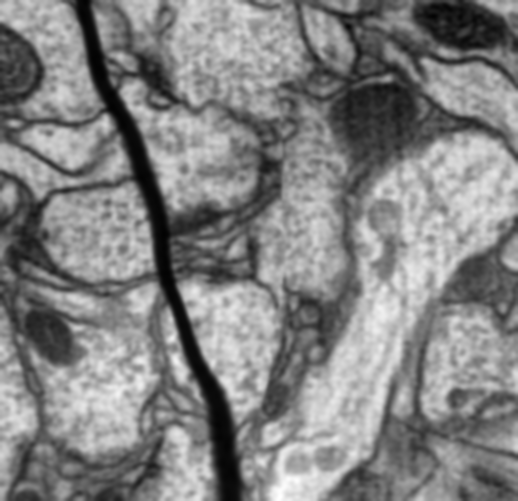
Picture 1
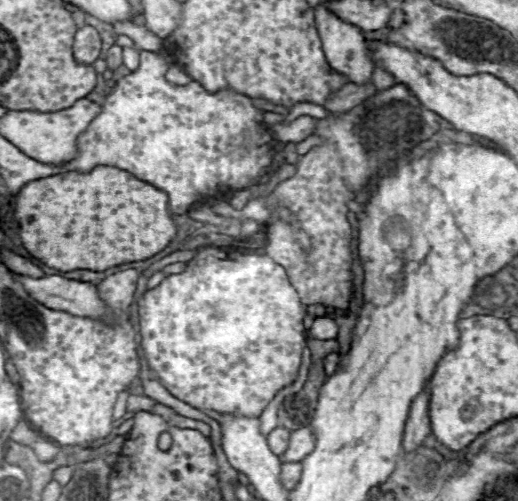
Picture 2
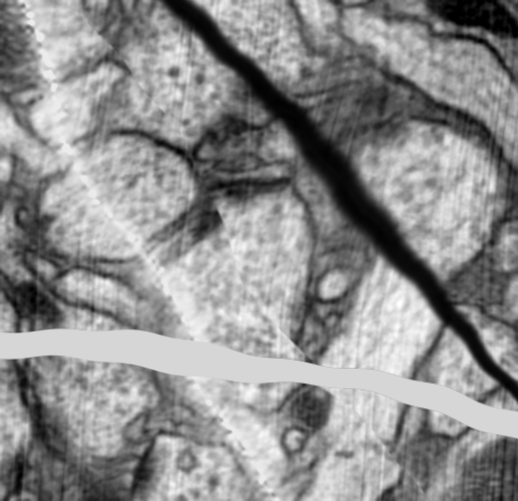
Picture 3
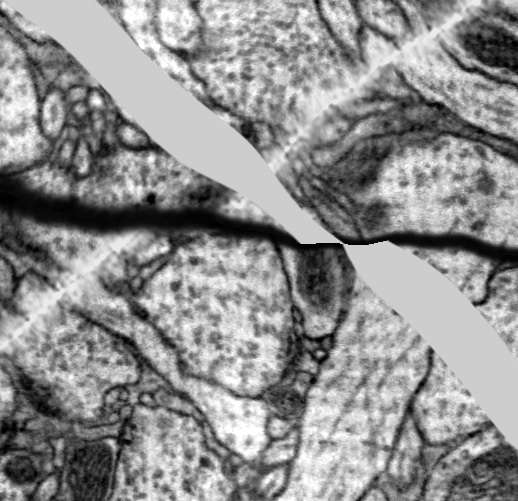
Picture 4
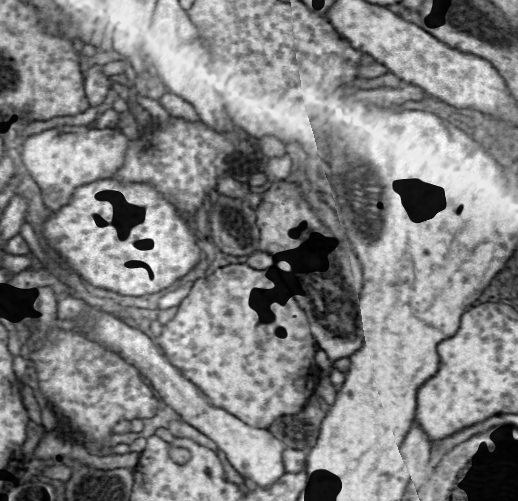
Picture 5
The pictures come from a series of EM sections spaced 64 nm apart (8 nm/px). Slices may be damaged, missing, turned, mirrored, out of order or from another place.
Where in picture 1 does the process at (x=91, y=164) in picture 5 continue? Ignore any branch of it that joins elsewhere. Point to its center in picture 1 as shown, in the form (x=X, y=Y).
(x=72, y=148)

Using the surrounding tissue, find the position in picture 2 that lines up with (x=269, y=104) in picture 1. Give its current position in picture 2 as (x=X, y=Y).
(x=286, y=82)

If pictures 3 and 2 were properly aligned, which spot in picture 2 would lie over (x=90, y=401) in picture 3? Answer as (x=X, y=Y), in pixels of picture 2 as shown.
(x=73, y=378)

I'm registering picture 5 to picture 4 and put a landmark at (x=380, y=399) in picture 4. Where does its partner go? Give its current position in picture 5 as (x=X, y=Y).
(x=389, y=393)

